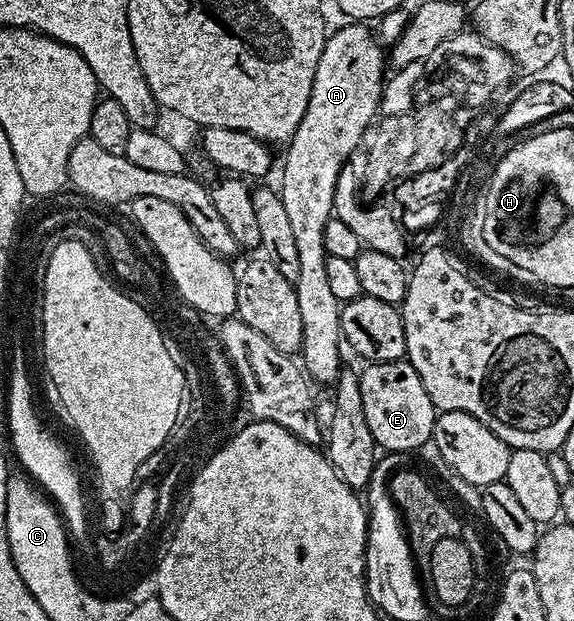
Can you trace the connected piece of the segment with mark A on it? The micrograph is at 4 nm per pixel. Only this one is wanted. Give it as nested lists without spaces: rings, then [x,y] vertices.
[[[347,23],[344,29],[339,29],[328,36],[325,47],[321,51],[321,59],[317,59],[317,75],[313,75],[313,91],[309,95],[309,107],[305,107],[305,115],[301,119],[301,123],[297,127],[297,131],[292,135],[290,141],[286,142],[285,150],[287,149],[287,162],[283,165],[283,189],[281,188],[281,196],[285,203],[285,211],[289,214],[289,224],[293,230],[293,239],[297,246],[297,256],[300,267],[300,274],[297,275],[297,279],[293,283],[295,290],[297,291],[297,304],[301,310],[301,331],[303,332],[303,347],[301,350],[301,365],[305,370],[308,378],[312,382],[330,386],[339,377],[339,371],[341,368],[341,358],[339,356],[339,346],[341,344],[341,334],[339,332],[339,311],[341,303],[337,299],[337,295],[333,295],[333,291],[329,287],[327,278],[327,272],[325,272],[325,263],[327,262],[328,255],[325,251],[325,227],[329,224],[334,214],[335,208],[333,207],[333,191],[337,189],[337,175],[348,164],[347,161],[351,157],[351,152],[358,147],[363,141],[363,136],[368,133],[372,128],[375,113],[380,112],[379,101],[383,98],[383,87],[385,84],[385,72],[383,73],[383,61],[385,65],[385,49],[374,36],[367,37],[368,26],[363,23]]]

